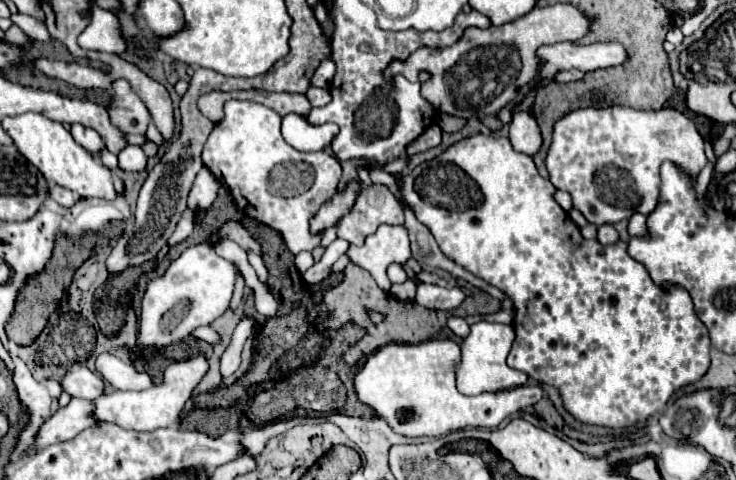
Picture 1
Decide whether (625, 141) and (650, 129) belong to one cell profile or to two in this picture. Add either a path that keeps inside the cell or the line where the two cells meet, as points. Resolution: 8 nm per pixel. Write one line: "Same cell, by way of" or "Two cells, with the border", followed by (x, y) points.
Same cell, by way of (638, 139)

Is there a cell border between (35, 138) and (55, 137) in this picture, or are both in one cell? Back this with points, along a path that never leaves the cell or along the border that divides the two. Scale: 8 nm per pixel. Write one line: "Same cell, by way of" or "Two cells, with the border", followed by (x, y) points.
Same cell, by way of (48, 146)

